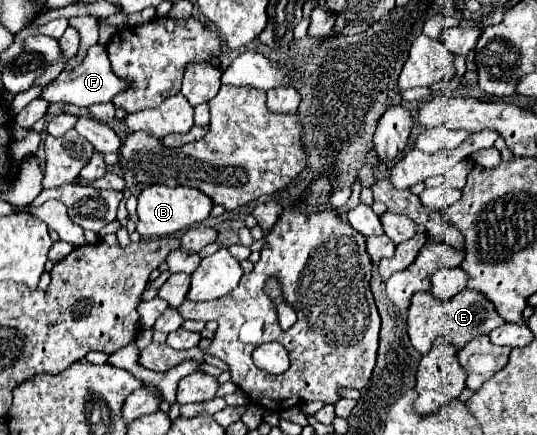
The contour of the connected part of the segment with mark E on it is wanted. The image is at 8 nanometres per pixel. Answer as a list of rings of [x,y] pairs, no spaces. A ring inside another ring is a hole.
[[[464,289],[460,295],[452,297],[450,301],[440,301],[430,291],[428,293],[416,293],[412,297],[412,303],[408,309],[408,335],[410,335],[414,349],[422,355],[426,355],[430,351],[432,341],[438,337],[444,337],[456,349],[462,349],[476,335],[490,333],[492,329],[500,327],[502,323],[504,321],[494,311],[494,305],[484,295],[480,295],[478,291],[472,291],[472,289]]]

